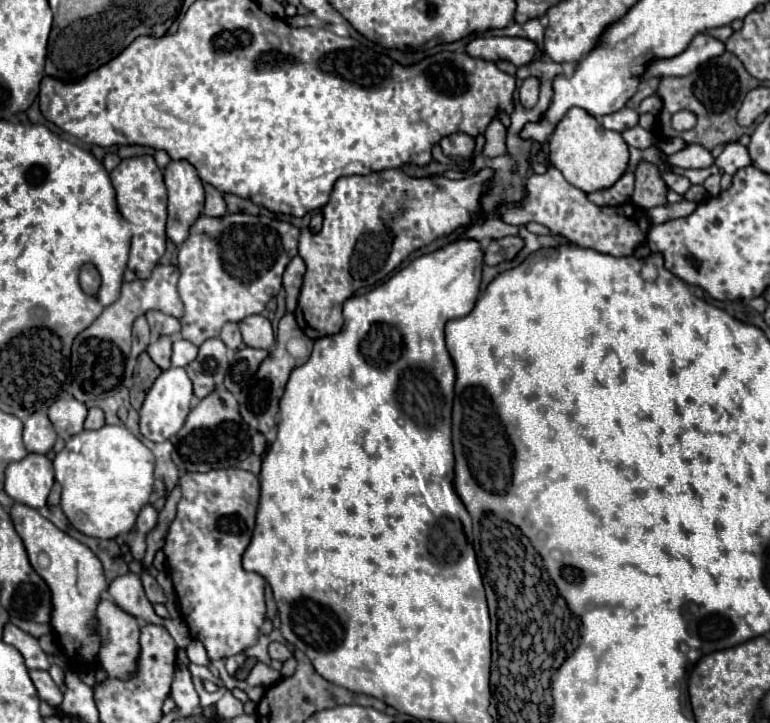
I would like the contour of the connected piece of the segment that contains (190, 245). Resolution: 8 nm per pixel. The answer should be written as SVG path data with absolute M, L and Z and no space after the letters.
M245 212L225 214L219 218L201 216L189 230L189 238L179 246L179 296L185 306L181 318L181 336L195 346L201 346L205 340L219 336L225 322L241 322L245 316L263 312L265 304L277 296L281 290L281 278L291 262L297 256L299 228L291 222L283 222L267 216L251 216Z

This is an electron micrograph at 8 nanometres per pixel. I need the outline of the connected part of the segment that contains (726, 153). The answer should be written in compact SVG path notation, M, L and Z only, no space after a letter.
M731 142L723 148L719 158L715 160L715 166L727 174L735 174L739 168L745 168L751 164L751 156L747 148L739 142Z

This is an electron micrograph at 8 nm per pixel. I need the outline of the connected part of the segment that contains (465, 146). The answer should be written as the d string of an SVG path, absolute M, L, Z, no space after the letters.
M451 134L447 138L443 138L439 142L441 150L445 156L451 156L451 158L469 158L473 148L475 148L475 140L467 134Z

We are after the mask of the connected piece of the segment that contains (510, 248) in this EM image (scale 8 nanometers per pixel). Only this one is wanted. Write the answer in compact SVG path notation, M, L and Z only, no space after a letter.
M505 236L499 240L491 240L485 248L485 262L489 266L497 266L505 260L513 260L523 248L523 238L519 236Z

